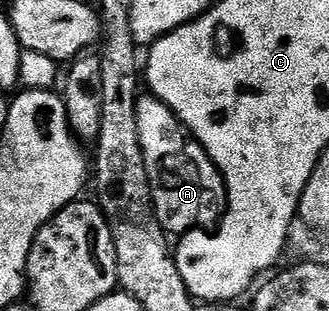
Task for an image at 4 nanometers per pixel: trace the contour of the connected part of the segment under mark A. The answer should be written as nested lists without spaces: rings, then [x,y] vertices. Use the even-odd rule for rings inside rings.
[[[150,94],[140,95],[137,102],[137,134],[145,154],[145,170],[149,170],[151,197],[161,226],[169,234],[190,232],[200,225],[211,226],[227,211],[227,188],[215,163],[183,123]],[[212,223],[212,224],[211,224]]]

